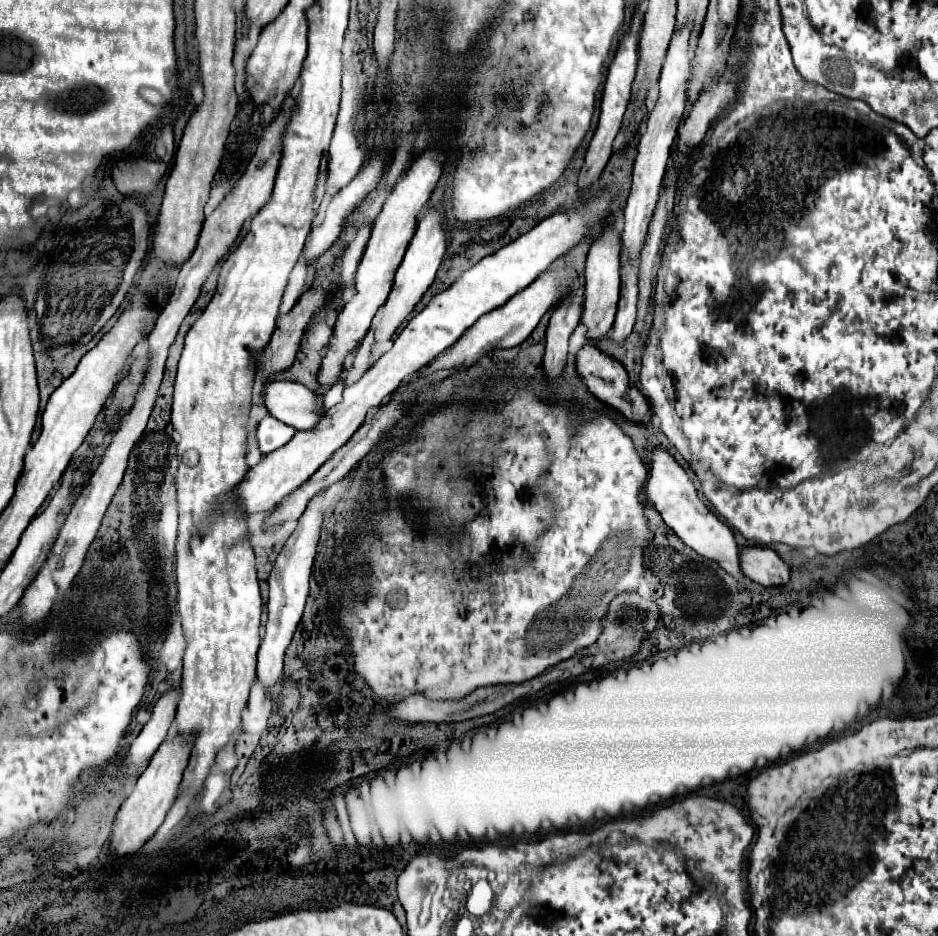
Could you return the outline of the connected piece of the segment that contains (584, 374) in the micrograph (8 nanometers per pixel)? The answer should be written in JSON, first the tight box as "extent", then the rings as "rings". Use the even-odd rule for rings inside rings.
{"extent":[575,344,651,424],"rings":[[[585,344],[577,352],[577,362],[575,364],[577,364],[577,374],[585,380],[587,388],[591,390],[591,394],[595,394],[599,400],[603,400],[605,404],[613,406],[621,414],[625,414],[631,422],[641,422],[641,424],[649,424],[651,422],[651,408],[649,408],[645,396],[631,384],[631,380],[629,380],[629,376],[627,376],[627,372],[625,372],[621,362],[617,362],[615,358],[603,354],[593,344]]]}

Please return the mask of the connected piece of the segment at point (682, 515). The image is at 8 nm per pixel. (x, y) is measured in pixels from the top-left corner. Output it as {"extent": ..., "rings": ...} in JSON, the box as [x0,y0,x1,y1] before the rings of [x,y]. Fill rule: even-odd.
{"extent":[645,446,743,580],"rings":[[[661,446],[653,448],[653,452],[649,454],[649,476],[645,482],[645,494],[647,494],[647,500],[655,506],[655,510],[661,514],[665,524],[689,548],[693,548],[697,554],[701,554],[709,560],[717,560],[717,564],[721,564],[721,568],[725,568],[725,572],[729,572],[737,580],[743,578],[743,574],[739,570],[739,548],[737,548],[731,528],[725,526],[723,522],[719,522],[717,516],[703,504],[703,500],[699,498],[697,488],[695,488],[693,480],[689,478],[689,474],[685,472],[685,468]]]}

